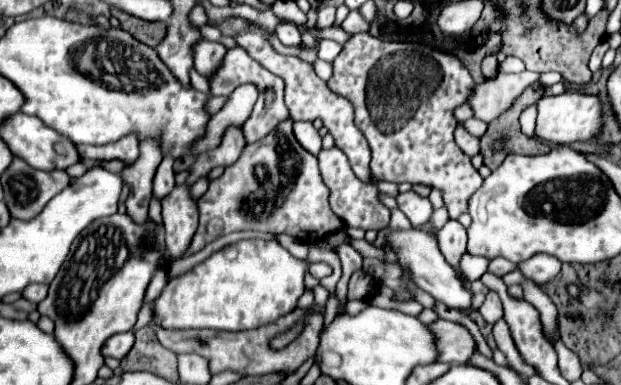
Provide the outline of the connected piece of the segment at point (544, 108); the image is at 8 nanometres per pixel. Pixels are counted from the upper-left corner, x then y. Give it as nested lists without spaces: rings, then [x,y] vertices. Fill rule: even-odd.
[[[568,90],[560,96],[544,96],[536,104],[536,136],[548,144],[572,144],[598,138],[604,130],[602,124],[602,100],[594,94],[582,94],[578,90]]]

